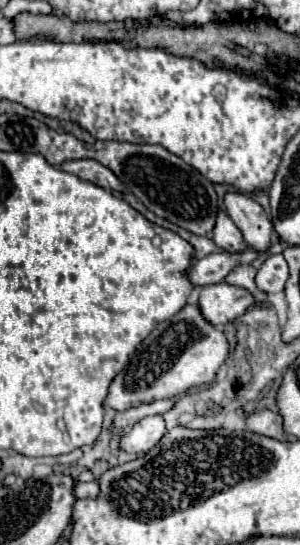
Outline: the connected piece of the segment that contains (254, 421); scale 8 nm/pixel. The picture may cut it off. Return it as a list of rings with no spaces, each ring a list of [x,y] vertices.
[[[268,409],[248,415],[246,425],[248,425],[248,431],[252,431],[252,433],[266,433],[266,435],[268,433],[284,433],[282,417]]]

